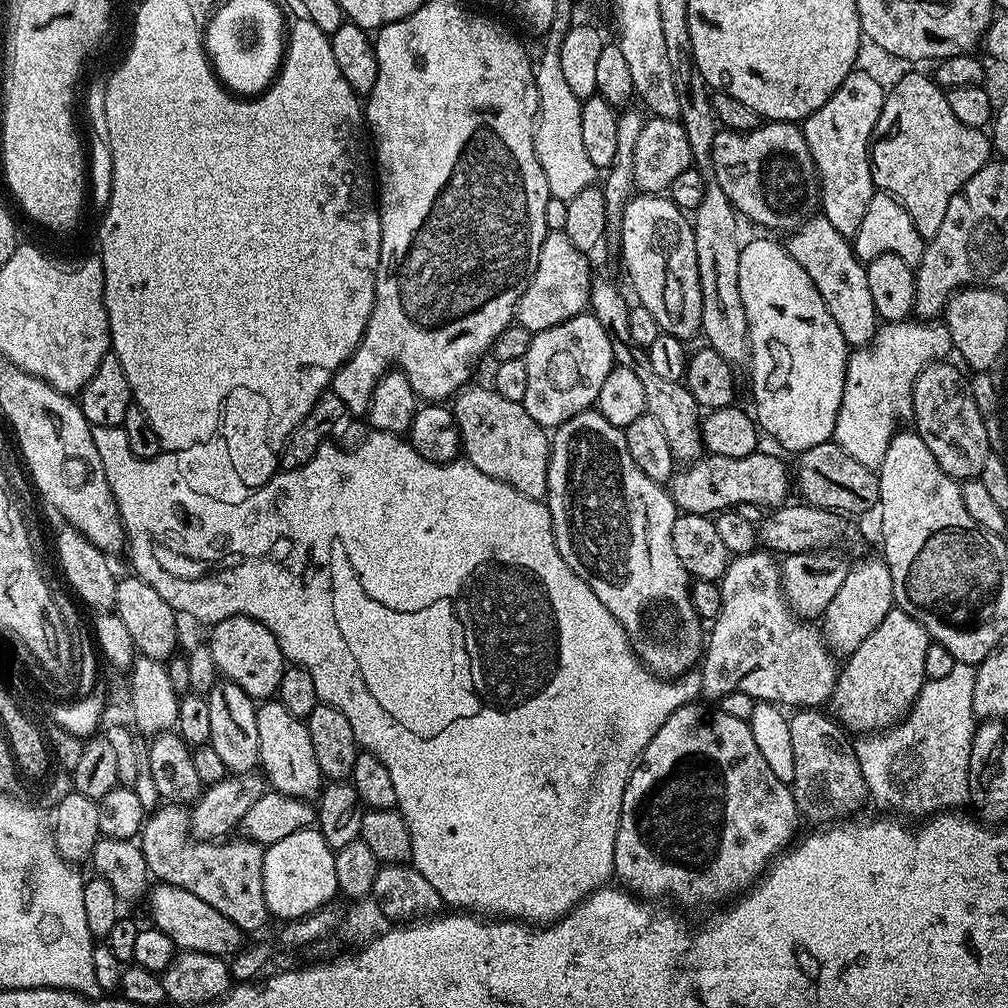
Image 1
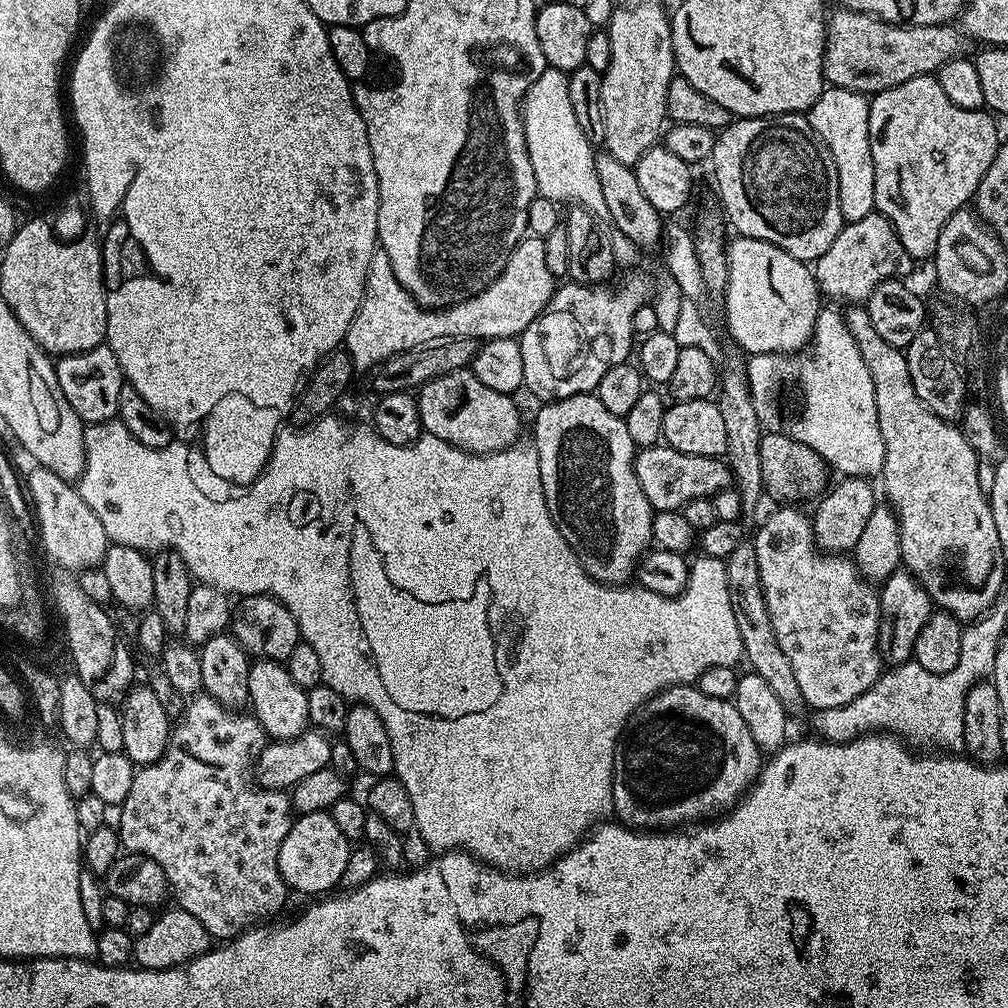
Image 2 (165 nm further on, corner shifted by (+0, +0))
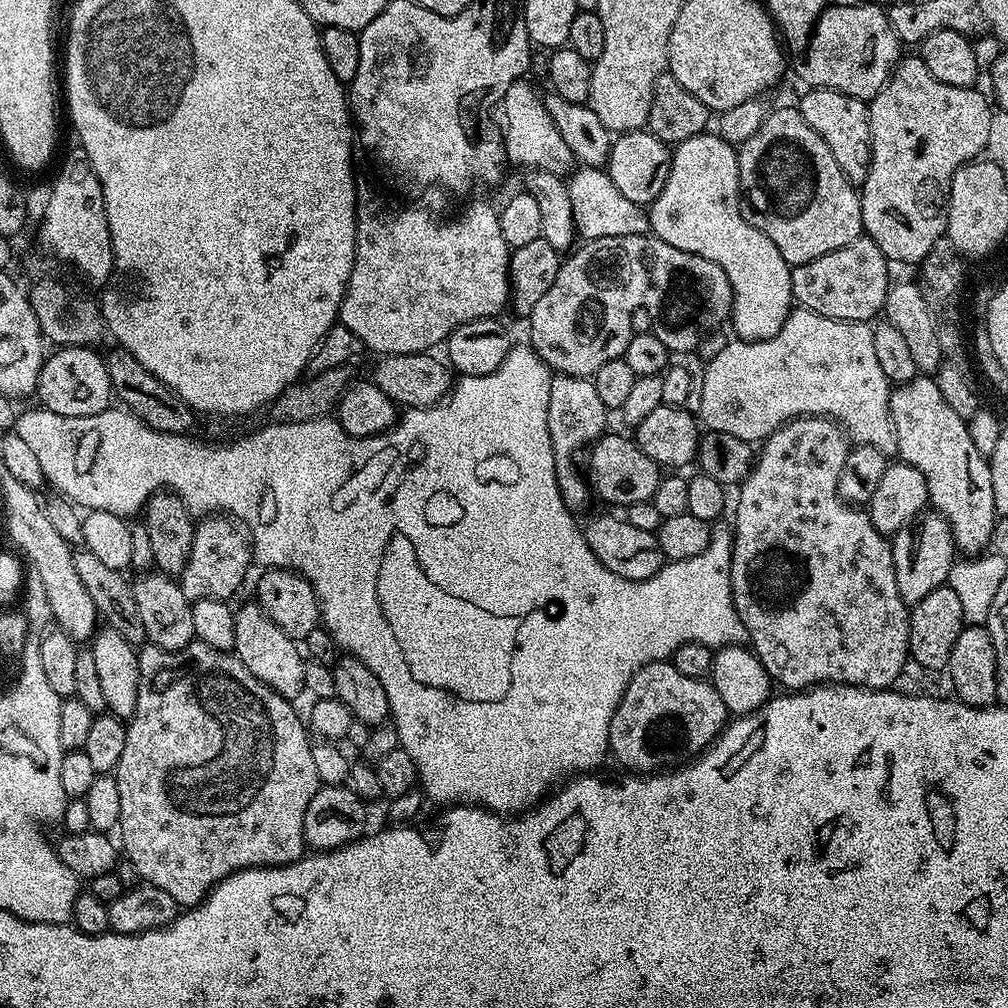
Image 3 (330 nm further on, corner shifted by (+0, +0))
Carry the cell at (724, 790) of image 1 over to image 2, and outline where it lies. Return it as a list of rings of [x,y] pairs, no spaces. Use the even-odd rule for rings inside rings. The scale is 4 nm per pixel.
[[[676,684],[672,688],[662,690],[657,696],[647,700],[634,715],[629,718],[628,725],[616,746],[614,754],[614,774],[612,775],[612,807],[614,816],[619,823],[627,824],[629,828],[637,830],[676,830],[681,826],[691,826],[697,822],[707,821],[709,818],[719,817],[733,809],[740,802],[740,797],[756,783],[762,767],[762,753],[754,742],[746,722],[742,722],[742,714],[738,714],[732,700],[709,698],[691,684]]]

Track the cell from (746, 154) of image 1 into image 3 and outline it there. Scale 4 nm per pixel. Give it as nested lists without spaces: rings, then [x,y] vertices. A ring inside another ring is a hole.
[[[799,107],[780,108],[777,112],[776,109],[769,111],[762,126],[758,126],[758,130],[754,130],[754,134],[750,134],[750,138],[746,138],[746,142],[739,145],[736,157],[740,175],[740,212],[746,218],[746,222],[750,222],[750,226],[762,230],[762,234],[766,234],[766,238],[770,238],[770,242],[778,246],[778,254],[782,254],[782,258],[786,258],[790,266],[805,264],[814,258],[822,258],[822,254],[830,254],[830,250],[842,250],[842,246],[854,242],[864,232],[859,191],[848,181],[846,174],[842,174],[838,162],[834,162],[834,154],[830,154],[830,146],[826,146],[826,142],[822,142],[822,138],[818,138],[815,130],[808,125],[806,118],[802,118]]]

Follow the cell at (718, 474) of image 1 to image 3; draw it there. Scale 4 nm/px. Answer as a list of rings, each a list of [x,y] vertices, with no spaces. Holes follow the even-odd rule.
[[[609,431],[591,445],[586,467],[586,479],[591,491],[596,492],[608,504],[627,506],[634,502],[651,500],[654,490],[658,488],[662,479],[662,469],[637,446],[635,439],[619,436]]]

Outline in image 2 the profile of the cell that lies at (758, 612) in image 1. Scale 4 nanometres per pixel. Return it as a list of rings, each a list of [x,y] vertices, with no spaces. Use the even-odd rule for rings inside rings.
[[[780,506],[777,512],[768,516],[768,521],[756,532],[754,543],[756,545],[756,557],[758,558],[758,574],[762,582],[762,590],[766,598],[766,606],[770,618],[774,622],[774,634],[794,670],[794,678],[798,678],[798,690],[802,694],[804,704],[809,709],[833,708],[834,706],[846,706],[854,698],[858,698],[878,679],[882,671],[882,657],[880,655],[880,593],[873,581],[865,580],[857,570],[855,563],[847,555],[829,554],[816,544],[816,535],[812,533],[812,522],[809,513],[799,512],[796,506]]]

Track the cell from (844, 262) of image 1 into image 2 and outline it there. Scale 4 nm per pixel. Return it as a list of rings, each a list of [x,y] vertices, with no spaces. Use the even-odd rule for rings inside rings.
[[[849,307],[843,313],[843,318],[850,330],[850,334],[854,334],[854,342],[858,342],[858,350],[862,354],[862,362],[866,362],[866,370],[870,370],[870,382],[874,382],[874,406],[878,406],[878,426],[882,430],[882,442],[886,446],[886,462],[884,463],[882,481],[884,480],[884,492],[888,495],[889,501],[887,500],[887,503],[892,511],[896,513],[900,523],[900,559],[903,567],[911,572],[912,577],[924,587],[926,594],[931,598],[933,605],[937,609],[954,614],[962,622],[971,622],[977,616],[984,615],[993,604],[1001,599],[1000,587],[1004,584],[1003,574],[996,572],[996,567],[1001,567],[1002,561],[1000,559],[998,530],[994,526],[992,505],[989,497],[978,486],[978,466],[980,465],[980,460],[977,457],[976,451],[970,446],[970,442],[960,433],[959,427],[955,423],[938,418],[938,414],[931,412],[922,402],[922,398],[918,398],[918,394],[914,394],[914,382],[910,382],[910,366],[904,357],[905,349],[895,348],[890,346],[888,342],[882,342],[882,338],[879,337],[877,331],[874,330],[873,324],[870,322],[870,314],[867,307]]]

